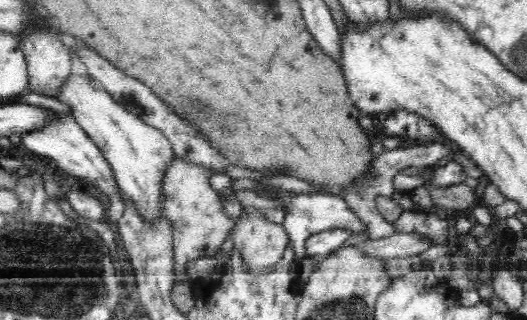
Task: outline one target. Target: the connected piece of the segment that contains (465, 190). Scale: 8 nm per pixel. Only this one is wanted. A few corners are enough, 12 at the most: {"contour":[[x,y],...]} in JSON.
{"contour":[[464,182],[451,187],[427,184],[429,196],[440,211],[470,211],[476,189]]}

